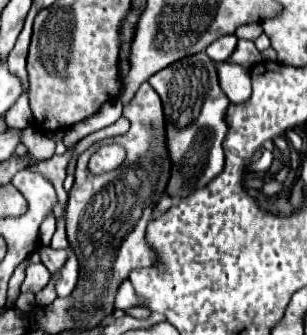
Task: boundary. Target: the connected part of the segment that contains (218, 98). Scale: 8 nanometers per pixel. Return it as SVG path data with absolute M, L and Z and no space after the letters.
M198 52L170 64L156 72L148 82L162 98L166 112L166 134L172 158L172 178L166 194L188 196L188 192L202 188L202 184L210 182L224 168L222 142L228 134L226 112L230 100L222 92L216 64L206 56L206 52Z

